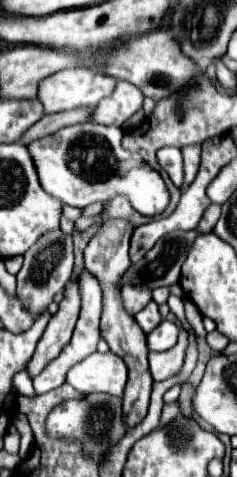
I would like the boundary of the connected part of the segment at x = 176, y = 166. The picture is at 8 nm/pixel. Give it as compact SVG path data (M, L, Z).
M175 147L159 149L157 151L157 161L167 171L167 175L171 177L171 181L177 187L181 187L181 183L183 183L183 157L181 157L181 151L175 149Z

